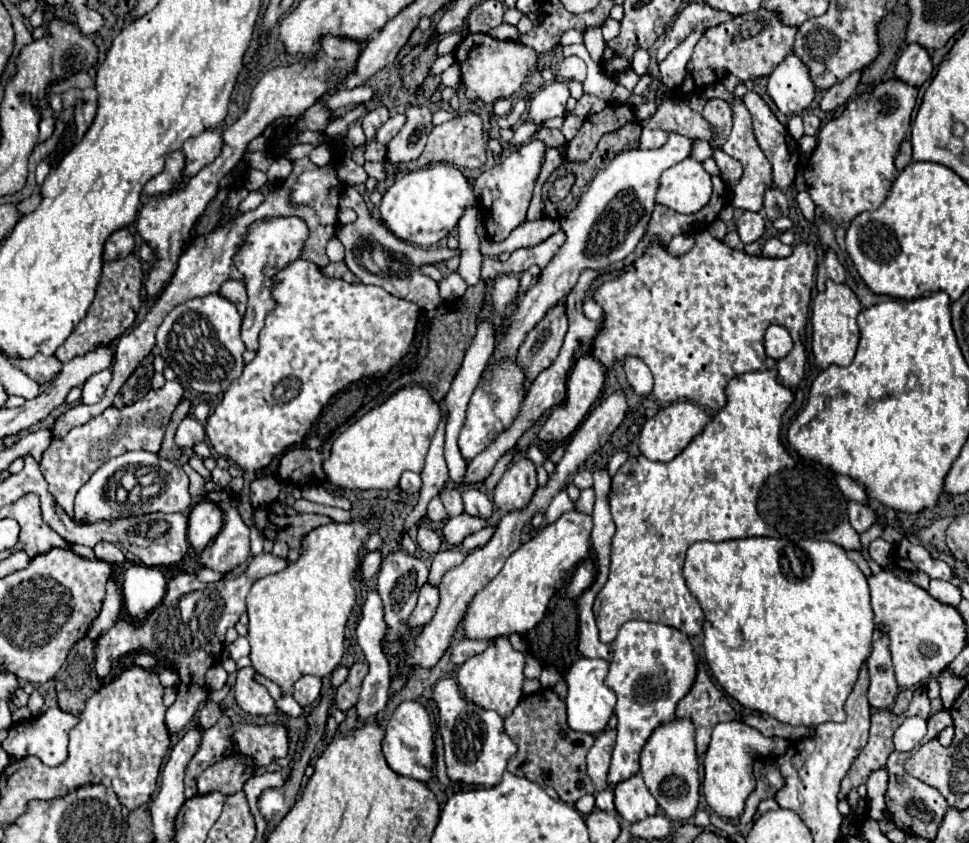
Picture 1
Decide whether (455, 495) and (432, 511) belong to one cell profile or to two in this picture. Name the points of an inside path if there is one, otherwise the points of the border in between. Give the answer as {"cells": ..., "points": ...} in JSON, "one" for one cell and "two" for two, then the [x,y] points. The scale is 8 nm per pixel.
{"cells":"two","points":[[439,495],[441,497],[442,503],[444,504],[446,515],[448,515],[448,517]]}

